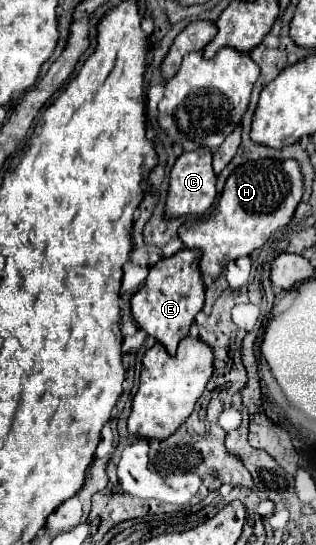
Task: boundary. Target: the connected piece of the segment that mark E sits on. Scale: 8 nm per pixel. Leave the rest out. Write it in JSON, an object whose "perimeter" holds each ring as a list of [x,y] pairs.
{"perimeter":[[[182,249],[172,257],[162,257],[156,265],[150,267],[150,273],[144,281],[144,287],[132,297],[132,317],[138,327],[148,335],[156,337],[170,355],[176,353],[176,347],[182,337],[188,335],[188,329],[204,305],[204,283],[198,267],[202,253],[198,249]]]}

